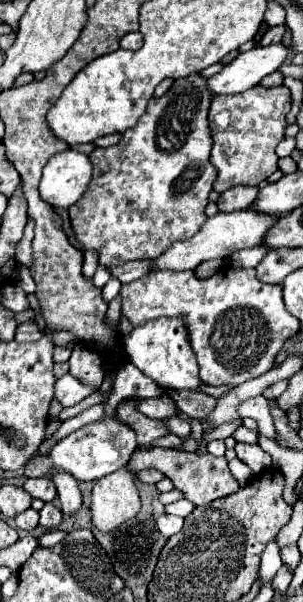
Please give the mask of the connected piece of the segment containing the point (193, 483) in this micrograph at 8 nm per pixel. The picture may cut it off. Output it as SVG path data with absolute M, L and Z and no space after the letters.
M163 447L135 451L131 455L131 471L139 473L143 469L159 469L161 473L165 473L173 481L173 485L185 493L185 499L189 499L195 505L207 505L219 497L227 497L237 491L237 481L227 467L227 459L215 457L211 453L197 455L197 453L179 451L179 449L163 449Z

